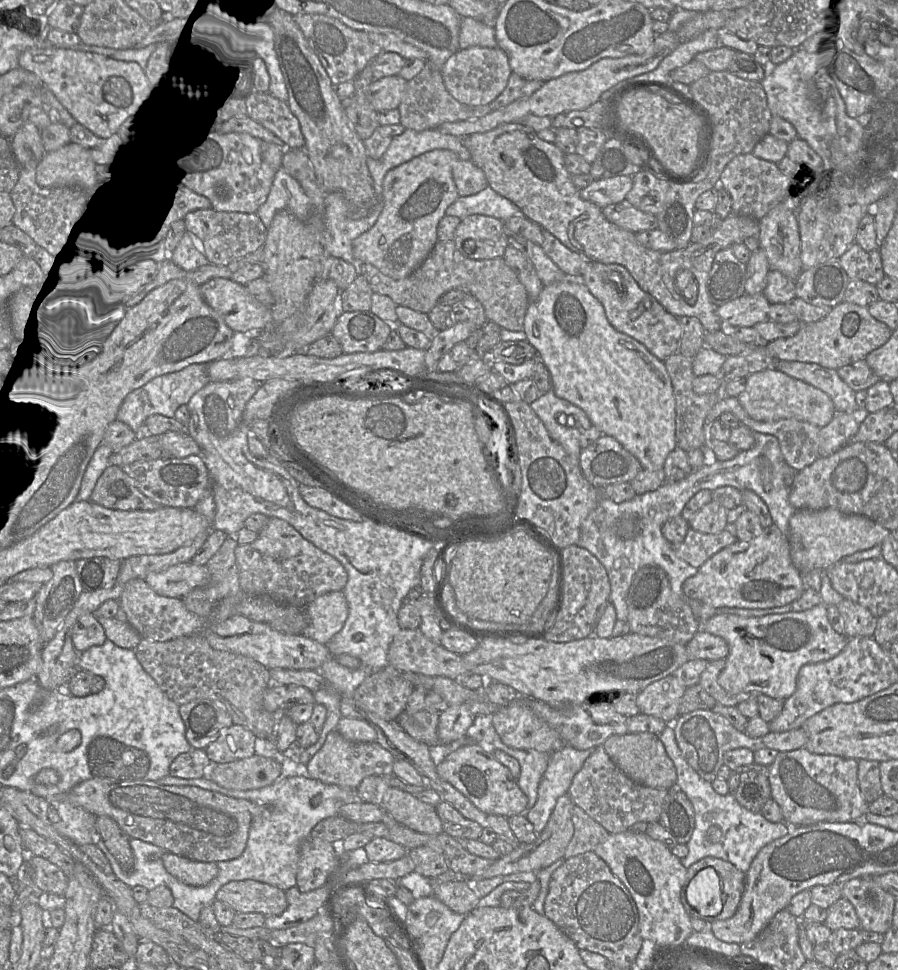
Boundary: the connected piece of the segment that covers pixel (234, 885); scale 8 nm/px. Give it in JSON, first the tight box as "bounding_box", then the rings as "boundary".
{"bounding_box":[216,880,287,914],"boundary":[[[257,880],[230,881],[216,894],[216,900],[240,913],[282,914],[287,908],[285,891]]]}

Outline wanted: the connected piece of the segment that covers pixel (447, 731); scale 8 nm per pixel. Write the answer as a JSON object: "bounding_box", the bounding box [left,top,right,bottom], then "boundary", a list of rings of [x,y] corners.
{"bounding_box":[437,703,475,745],"boundary":[[[469,703],[447,706],[440,713],[438,721],[437,734],[440,744],[447,745],[463,739],[475,718]]]}

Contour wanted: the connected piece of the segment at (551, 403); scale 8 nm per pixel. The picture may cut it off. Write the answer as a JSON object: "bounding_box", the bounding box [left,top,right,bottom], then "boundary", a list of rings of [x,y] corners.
{"bounding_box":[530,390,594,464],"boundary":[[[553,390],[539,396],[530,407],[542,420],[551,438],[565,449],[573,464],[579,464],[580,436],[594,426],[586,413],[556,396]]]}

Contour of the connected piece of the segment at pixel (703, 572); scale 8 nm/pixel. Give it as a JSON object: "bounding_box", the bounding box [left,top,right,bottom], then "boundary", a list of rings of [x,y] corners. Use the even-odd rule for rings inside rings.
{"bounding_box":[682,523,806,609],"boundary":[[[773,523],[763,532],[748,540],[737,540],[711,556],[698,568],[695,575],[687,578],[682,585],[683,593],[689,599],[697,599],[712,607],[737,607],[764,609],[783,606],[798,599],[806,588],[804,576],[794,566],[790,556],[787,536]]]}

